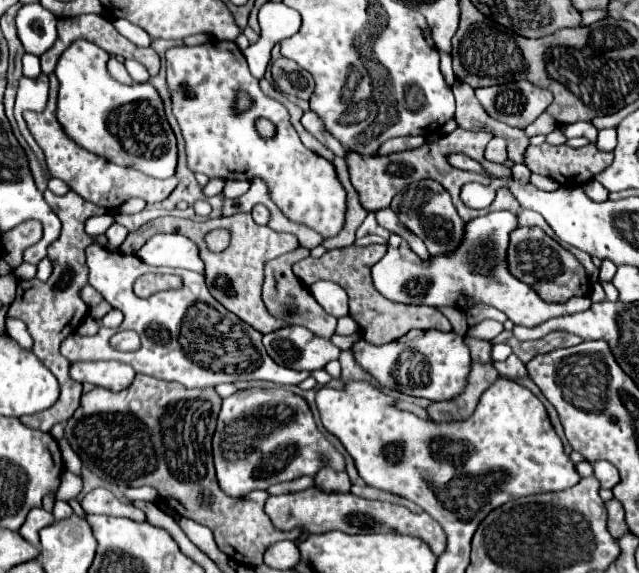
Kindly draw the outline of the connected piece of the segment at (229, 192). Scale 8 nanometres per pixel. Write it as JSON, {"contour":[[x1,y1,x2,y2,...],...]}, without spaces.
{"contour":[[231,180,231,182,225,182,223,196,225,196,225,198,239,198,239,196,243,196,247,190,249,190,249,182]]}

